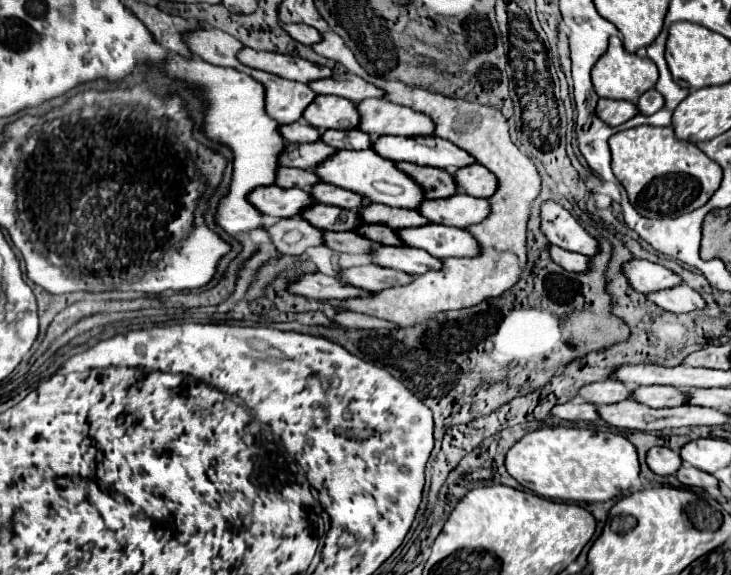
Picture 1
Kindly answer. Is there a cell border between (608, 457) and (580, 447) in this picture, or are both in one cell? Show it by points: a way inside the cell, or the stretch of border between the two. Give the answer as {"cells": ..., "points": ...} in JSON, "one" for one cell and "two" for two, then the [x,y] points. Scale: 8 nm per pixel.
{"cells":"one","points":[[594,449]]}

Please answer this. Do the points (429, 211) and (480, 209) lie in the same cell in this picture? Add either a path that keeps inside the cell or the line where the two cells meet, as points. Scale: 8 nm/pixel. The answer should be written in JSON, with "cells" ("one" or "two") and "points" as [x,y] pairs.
{"cells":"one","points":[[456,205]]}

